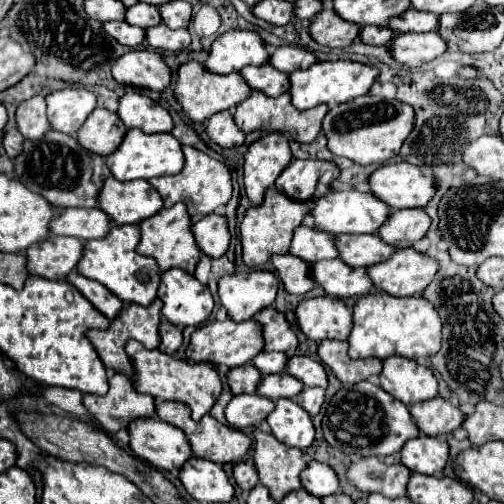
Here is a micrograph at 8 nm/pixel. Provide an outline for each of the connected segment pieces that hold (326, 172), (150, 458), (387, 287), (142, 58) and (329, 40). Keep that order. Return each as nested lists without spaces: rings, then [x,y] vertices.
[[[292,159],[292,163],[276,179],[276,189],[296,201],[310,201],[312,197],[320,199],[330,191],[338,175],[340,169],[334,163],[318,159]]]
[[[156,417],[132,421],[132,425],[128,425],[128,435],[130,449],[142,461],[158,469],[182,469],[184,461],[192,457],[192,449],[184,437],[184,431]]]
[[[398,249],[388,261],[368,269],[374,287],[394,297],[420,295],[436,275],[438,261],[416,249]]]
[[[128,51],[112,67],[120,85],[164,91],[172,83],[172,71],[156,51]]]
[[[320,11],[310,25],[310,35],[326,47],[348,47],[360,37],[360,27],[344,21],[336,11]]]

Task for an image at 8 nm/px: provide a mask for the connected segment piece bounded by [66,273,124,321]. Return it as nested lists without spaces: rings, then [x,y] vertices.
[[[70,273],[66,279],[68,279],[100,313],[104,313],[110,321],[120,315],[120,311],[122,311],[122,307],[124,307],[122,301],[120,301],[114,293],[110,293],[108,289],[104,289],[104,285],[92,281],[92,279],[88,279],[88,277],[82,277],[80,273],[76,273],[76,275]]]

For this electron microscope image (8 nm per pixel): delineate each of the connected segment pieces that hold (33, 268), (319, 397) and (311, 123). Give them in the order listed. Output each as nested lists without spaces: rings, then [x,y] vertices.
[[[50,235],[26,251],[28,271],[46,279],[64,279],[80,261],[84,243],[74,237]]]
[[[306,387],[296,397],[296,403],[300,407],[304,407],[314,417],[314,415],[318,415],[318,411],[320,411],[320,407],[324,403],[324,389],[320,389],[320,387]]]
[[[252,91],[252,95],[236,107],[234,119],[236,119],[238,127],[240,127],[242,131],[246,131],[246,133],[250,133],[250,131],[254,131],[254,129],[282,131],[282,133],[300,135],[300,143],[310,143],[310,141],[314,141],[316,135],[320,133],[320,125],[322,125],[322,119],[326,117],[326,113],[328,113],[328,105],[318,105],[318,107],[312,107],[312,109],[308,109],[308,111],[298,111],[298,109],[292,105],[290,93],[282,93],[280,97],[268,97],[266,93]]]

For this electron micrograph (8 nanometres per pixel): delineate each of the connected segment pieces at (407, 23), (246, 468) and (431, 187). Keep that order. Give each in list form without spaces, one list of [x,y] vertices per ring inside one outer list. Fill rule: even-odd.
[[[408,9],[404,15],[394,17],[388,23],[388,27],[398,33],[408,33],[408,31],[426,33],[426,31],[434,31],[436,25],[438,25],[438,15],[416,11],[416,9]]]
[[[244,461],[234,465],[234,479],[236,479],[236,483],[240,485],[242,491],[250,491],[260,483],[256,467],[252,463],[244,463]]]
[[[400,161],[388,163],[370,175],[372,193],[390,205],[390,209],[426,207],[436,195],[436,181],[424,175],[420,167]]]

